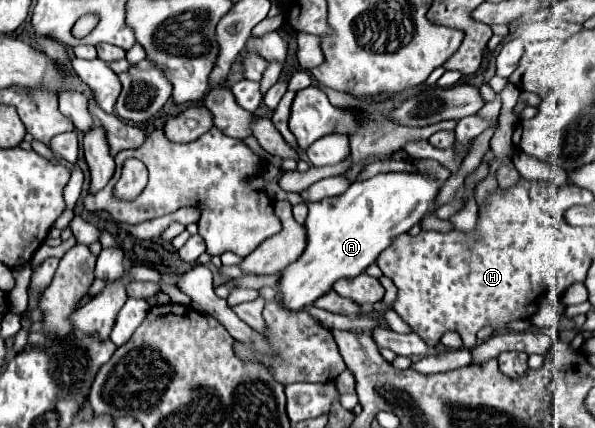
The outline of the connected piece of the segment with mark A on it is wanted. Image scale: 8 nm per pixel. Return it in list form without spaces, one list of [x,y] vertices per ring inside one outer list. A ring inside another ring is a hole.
[[[422,171],[378,173],[370,179],[354,181],[338,197],[306,203],[310,209],[304,223],[308,245],[302,257],[282,271],[282,305],[290,311],[300,311],[304,305],[310,305],[328,293],[334,281],[360,275],[398,235],[408,233],[434,209],[440,187],[442,185],[434,175]]]

